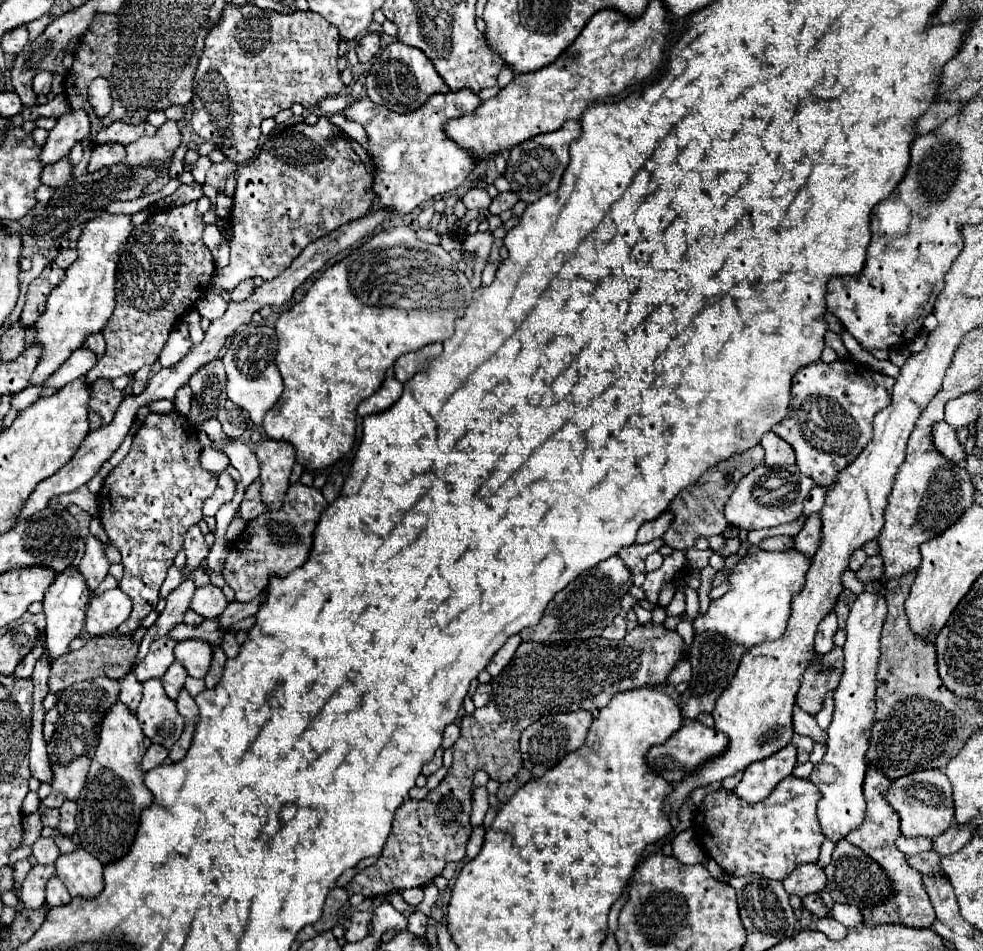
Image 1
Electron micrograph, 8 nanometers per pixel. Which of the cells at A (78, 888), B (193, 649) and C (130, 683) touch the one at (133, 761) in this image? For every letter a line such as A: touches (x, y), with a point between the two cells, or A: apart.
A: touches (91, 854)
B: apart
C: touches (126, 707)

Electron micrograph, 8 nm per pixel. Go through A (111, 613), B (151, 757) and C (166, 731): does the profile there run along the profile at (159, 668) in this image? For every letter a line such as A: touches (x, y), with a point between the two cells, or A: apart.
A: apart
B: apart
C: touches (151, 678)

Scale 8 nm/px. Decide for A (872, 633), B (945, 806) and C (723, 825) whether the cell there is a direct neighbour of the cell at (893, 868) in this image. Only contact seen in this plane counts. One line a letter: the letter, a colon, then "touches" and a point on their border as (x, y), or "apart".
A: touches (865, 803)
B: touches (893, 807)
C: apart

